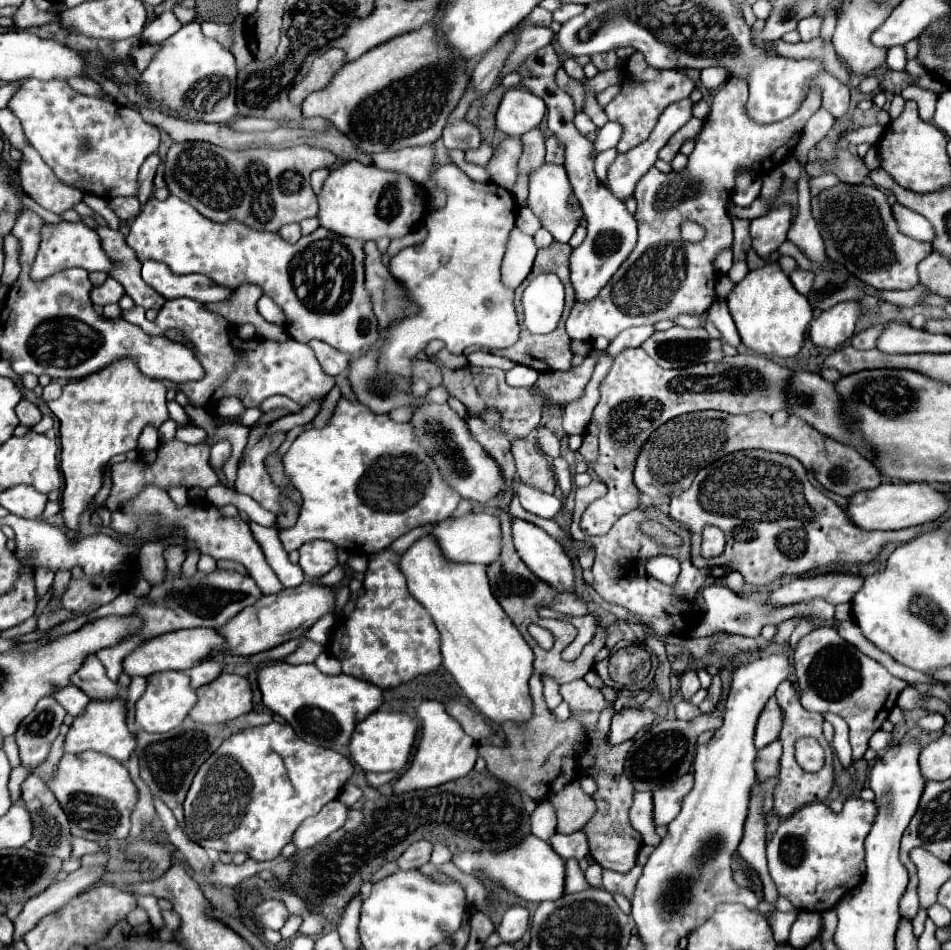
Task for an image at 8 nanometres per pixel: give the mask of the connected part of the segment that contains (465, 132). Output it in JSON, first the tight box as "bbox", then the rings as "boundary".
{"bbox":[443,119,481,151],"boundary":[[[461,119],[461,121],[455,121],[455,123],[451,123],[443,129],[443,143],[449,149],[469,151],[469,149],[479,147],[481,135],[479,135],[479,129],[473,123]]]}

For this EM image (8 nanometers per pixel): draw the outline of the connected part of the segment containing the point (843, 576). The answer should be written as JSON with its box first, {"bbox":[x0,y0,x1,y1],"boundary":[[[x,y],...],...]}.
{"bbox":[769,573,863,607],"boundary":[[[823,573],[813,577],[795,577],[791,583],[781,585],[769,597],[769,607],[793,605],[821,597],[833,605],[849,603],[853,595],[863,587],[863,575],[851,573]]]}

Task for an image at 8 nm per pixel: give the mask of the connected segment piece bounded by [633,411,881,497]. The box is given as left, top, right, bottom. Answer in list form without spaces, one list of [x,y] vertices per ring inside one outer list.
[[[695,411],[669,419],[645,441],[637,455],[633,469],[633,481],[637,489],[651,497],[675,497],[681,495],[693,483],[697,469],[705,463],[713,463],[723,455],[743,451],[743,449],[765,449],[791,455],[799,459],[809,471],[815,473],[815,479],[829,491],[851,497],[859,491],[875,489],[881,483],[881,475],[873,469],[871,461],[859,455],[851,445],[837,443],[827,435],[821,435],[817,429],[809,427],[805,421],[789,415],[785,425],[775,425],[767,413],[749,413],[749,415],[729,415],[721,411]]]

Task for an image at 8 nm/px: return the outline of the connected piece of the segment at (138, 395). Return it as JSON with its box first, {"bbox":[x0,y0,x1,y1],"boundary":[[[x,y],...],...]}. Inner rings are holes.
{"bbox":[49,359,169,531],"boundary":[[[121,359],[101,369],[101,373],[69,381],[61,397],[49,403],[61,423],[61,471],[65,477],[61,515],[71,531],[79,531],[79,519],[101,489],[103,467],[109,459],[137,449],[137,439],[147,425],[159,429],[169,419],[165,393],[167,389],[161,381],[141,375],[131,359]]]}

